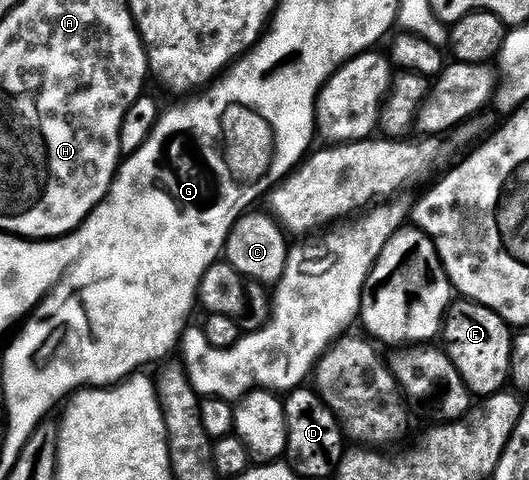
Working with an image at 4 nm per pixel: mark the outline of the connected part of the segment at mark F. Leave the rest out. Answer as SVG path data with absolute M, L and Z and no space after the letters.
M466 299L456 300L452 304L441 334L447 359L457 367L468 390L475 395L480 393L483 399L500 392L508 384L511 376L512 340L512 326L503 321L501 315L476 301Z

